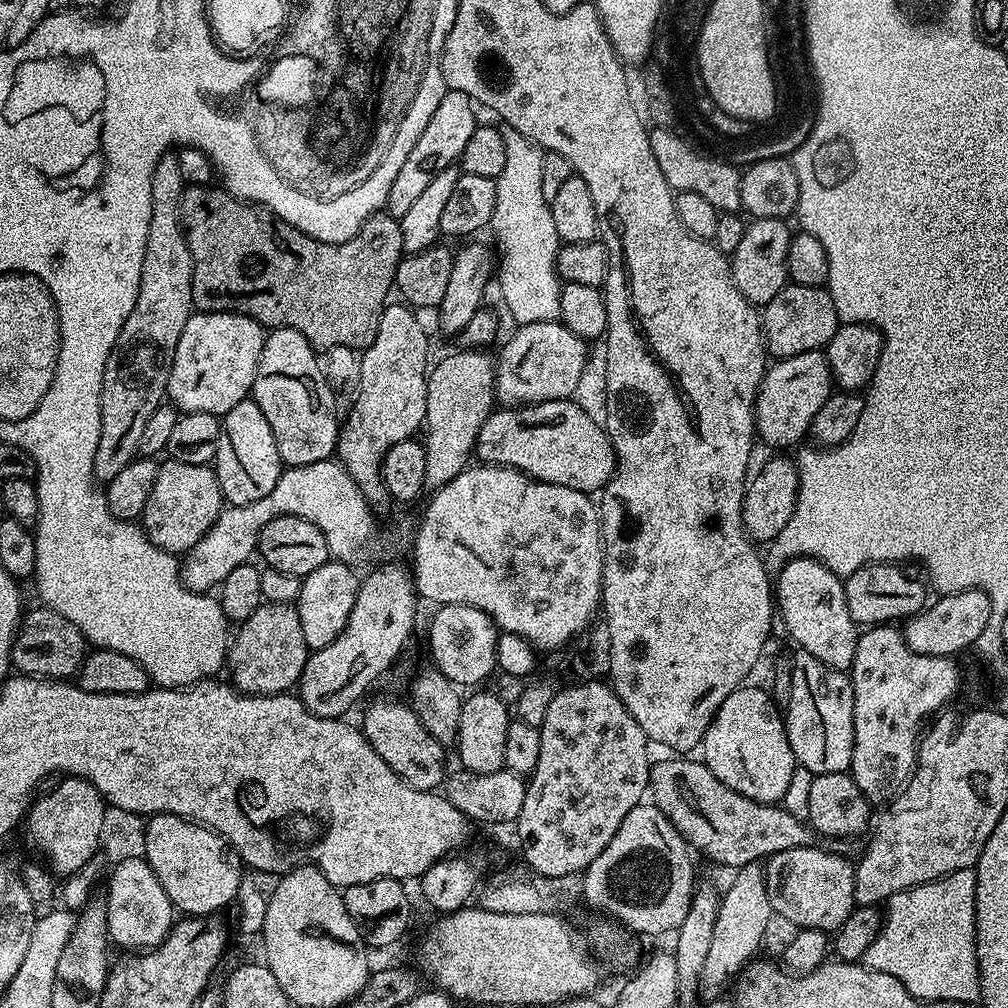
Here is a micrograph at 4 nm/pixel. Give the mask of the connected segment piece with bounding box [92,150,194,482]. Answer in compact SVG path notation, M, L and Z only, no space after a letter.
M169 150L154 166L154 174L150 178L150 234L146 234L146 254L142 258L142 282L138 286L138 298L134 302L134 310L130 310L130 318L122 326L112 347L110 358L106 362L106 370L102 378L100 391L100 437L98 450L94 450L94 470L92 475L97 481L107 482L125 468L132 460L137 459L142 442L142 430L146 430L146 422L165 403L168 391L168 375L174 362L174 350L178 346L178 338L182 338L182 330L186 330L186 322L193 314L192 307L192 251L188 238L184 235L184 227L180 224L180 203L184 197L186 185L182 178L180 163L176 152Z

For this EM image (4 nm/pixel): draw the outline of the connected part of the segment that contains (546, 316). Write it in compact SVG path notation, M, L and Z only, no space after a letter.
M504 124L502 128L503 134L504 134L504 141L506 142L506 167L502 169L502 174L498 177L496 177L495 182L496 182L496 197L494 198L494 214L492 215L492 222L490 225L490 232L493 232L494 235L496 235L496 244L495 247L498 249L500 247L500 252L504 257L501 258L499 257L498 260L498 280L500 276L500 296L502 299L504 299L504 308L506 311L509 312L510 315L513 316L514 319L516 319L515 323L517 325L521 324L529 324L530 322L538 322L539 320L560 320L560 290L562 287L562 281L556 271L556 255L560 253L561 247L562 247L562 241L558 238L558 229L554 227L554 214L552 213L552 206L550 201L546 198L546 194L542 194L542 162L544 161L544 154L545 151L543 148L540 147L539 144L536 144L533 140L530 138L526 138L522 134L518 134L518 130L514 126L510 126L509 124Z

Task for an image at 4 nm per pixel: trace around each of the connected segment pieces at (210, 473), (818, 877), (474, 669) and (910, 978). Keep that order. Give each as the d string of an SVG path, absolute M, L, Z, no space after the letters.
M165 459L154 478L153 488L142 515L142 527L148 541L154 546L173 554L186 554L214 526L214 522L226 507L220 492L215 467L206 464L187 464Z
M816 847L791 848L767 857L764 881L773 913L780 915L781 912L790 923L797 924L797 929L813 928L825 934L835 934L857 907L854 894L856 870L851 859L848 861L836 852Z
M441 604L435 609L432 625L428 628L428 648L432 651L431 663L450 683L457 686L480 686L493 671L497 671L496 637L498 629L482 610L469 604Z
M963 868L891 896L880 936L866 950L862 963L898 978L915 1000L949 1000L962 1006L977 1003L980 967L976 953L975 871Z

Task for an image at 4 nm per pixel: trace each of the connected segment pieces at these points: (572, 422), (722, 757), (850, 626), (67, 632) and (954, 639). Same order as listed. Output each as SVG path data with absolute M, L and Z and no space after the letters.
M571 399L551 400L493 410L476 439L475 459L481 465L513 468L535 480L566 486L570 490L599 493L616 475L616 451L597 417L595 420L586 409L572 403Z
M748 687L736 688L726 698L726 702L722 702L722 706L718 706L716 717L710 722L704 735L702 763L726 786L730 786L730 790L759 804L774 804L784 799L786 788L790 785L791 775L798 767L796 756L792 753L792 747L788 741L785 717L776 701L765 689L763 692L760 688Z
M796 556L779 572L780 577L774 580L774 604L795 647L814 654L826 666L848 672L854 662L858 626L850 618L850 610L846 610L844 580L811 556Z
M39 606L33 612L23 613L20 630L12 643L12 668L17 673L47 678L57 682L67 681L75 677L84 665L86 641L83 634L74 626L74 622L62 618L55 610L47 606Z
M971 588L961 592L949 592L936 599L940 600L933 604L931 601L903 625L904 641L910 646L910 650L918 654L952 658L957 655L955 652L960 652L963 648L971 649L982 630L986 630L992 613L990 598L986 598L982 590Z

